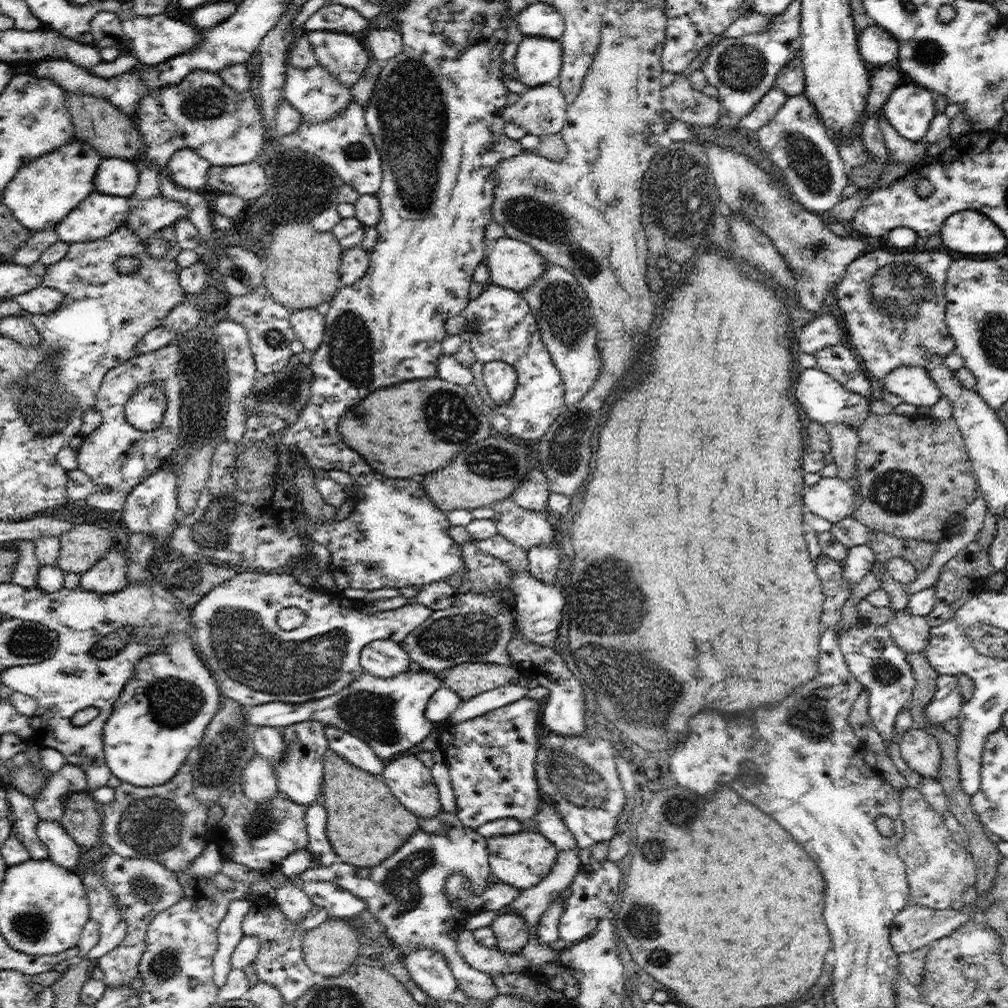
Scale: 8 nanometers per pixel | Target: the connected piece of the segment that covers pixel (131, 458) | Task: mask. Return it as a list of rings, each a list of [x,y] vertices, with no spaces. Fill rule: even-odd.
[[[167,344],[164,348],[141,355],[132,356],[116,366],[107,370],[98,389],[94,407],[102,417],[102,424],[88,436],[83,436],[84,442],[78,453],[78,469],[82,470],[97,486],[108,486],[110,491],[92,492],[86,499],[88,505],[100,510],[123,511],[126,498],[134,488],[156,473],[160,465],[167,460],[171,452],[178,446],[180,434],[180,380],[178,380],[178,362],[182,352],[178,346]],[[144,385],[160,385],[166,391],[167,409],[164,421],[160,427],[151,433],[142,433],[138,428],[126,421],[124,407],[130,395]]]

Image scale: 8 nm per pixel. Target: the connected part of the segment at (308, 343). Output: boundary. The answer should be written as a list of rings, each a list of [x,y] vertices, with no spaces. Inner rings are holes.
[[[322,308],[290,310],[290,324],[305,350],[316,352],[325,335],[325,317]]]

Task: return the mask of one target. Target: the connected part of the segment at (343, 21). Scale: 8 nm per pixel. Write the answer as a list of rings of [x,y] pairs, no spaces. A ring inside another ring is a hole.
[[[330,2],[322,6],[315,14],[312,14],[303,26],[305,31],[332,30],[344,34],[352,34],[359,38],[372,27],[373,24],[360,16],[355,9],[340,6]]]

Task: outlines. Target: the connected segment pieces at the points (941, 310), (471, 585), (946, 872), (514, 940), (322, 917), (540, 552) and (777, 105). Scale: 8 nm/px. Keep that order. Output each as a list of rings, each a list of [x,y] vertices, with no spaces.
[[[914,244],[910,245],[910,249],[904,250],[904,252],[890,252],[886,250],[877,250],[872,252],[864,252],[858,256],[857,259],[846,269],[845,275],[837,283],[837,297],[838,302],[834,305],[834,309],[841,317],[841,322],[846,332],[846,337],[849,339],[849,344],[853,347],[854,353],[858,356],[860,361],[866,366],[866,369],[873,378],[882,380],[891,370],[898,368],[899,366],[920,366],[925,368],[929,363],[929,352],[935,352],[935,354],[942,354],[948,356],[955,350],[955,340],[950,334],[948,325],[945,321],[945,314],[947,309],[946,292],[946,279],[947,272],[952,264],[952,256],[950,254],[944,254],[944,252],[934,252],[934,250],[927,250],[925,248],[919,249]]]
[[[467,541],[461,544],[462,561],[466,571],[463,574],[463,584],[458,589],[455,603],[447,609],[435,610],[422,623],[417,626],[401,642],[402,648],[406,650],[411,662],[417,662],[421,668],[435,675],[457,664],[466,662],[496,663],[500,665],[514,665],[510,653],[507,651],[509,640],[515,632],[515,592],[511,587],[513,571],[508,564],[487,552],[484,552],[475,541]]]
[[[906,785],[901,789],[900,816],[904,825],[902,840],[897,844],[898,856],[905,864],[909,882],[909,904],[932,910],[952,908],[964,891],[977,881],[977,866],[970,851],[954,842],[941,813],[934,810],[919,789]]]
[[[511,907],[496,912],[490,928],[496,936],[497,948],[502,952],[516,954],[528,944],[526,922]]]
[[[250,893],[245,899],[250,904],[250,911],[242,921],[242,936],[254,936],[260,942],[260,949],[257,957],[252,964],[256,970],[256,976],[260,982],[266,982],[270,986],[280,991],[285,1003],[295,1002],[306,991],[315,984],[317,975],[305,964],[303,957],[302,938],[308,930],[322,925],[330,919],[326,908],[313,905],[308,915],[292,925],[284,911],[276,905],[274,898],[263,896],[263,898],[254,898]]]
[[[539,544],[527,551],[528,572],[552,586],[559,585],[557,572],[560,565],[560,549],[557,544]]]
[[[774,86],[760,99],[760,102],[747,117],[738,120],[738,126],[749,128],[750,130],[760,130],[762,126],[768,124],[776,116],[776,113],[782,108],[787,98],[788,95],[784,91]]]

